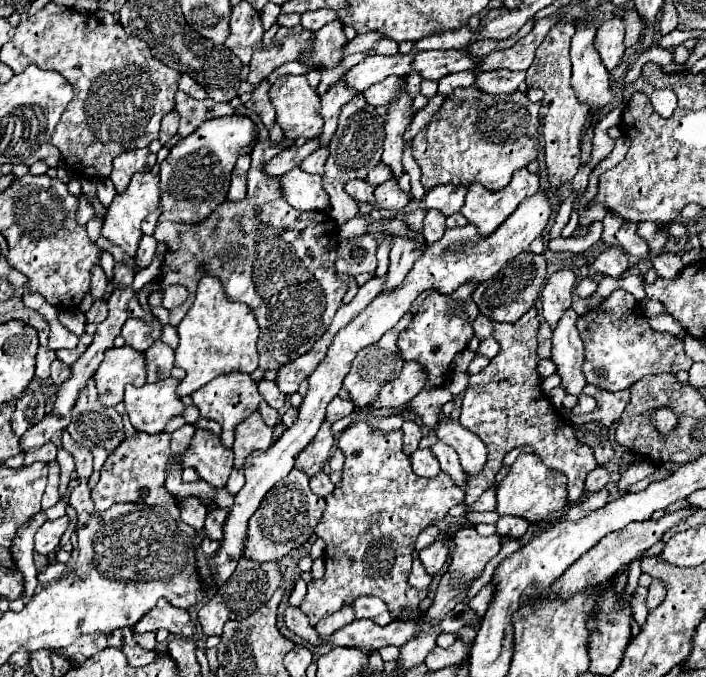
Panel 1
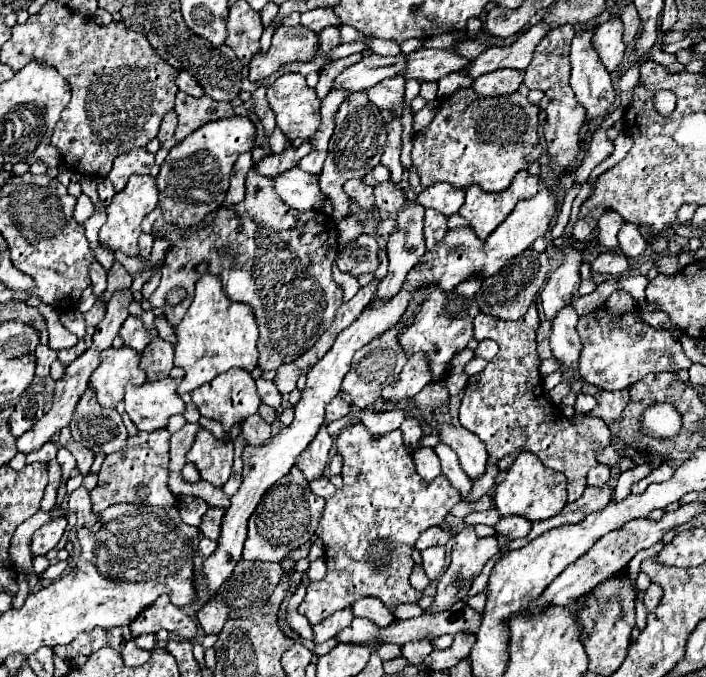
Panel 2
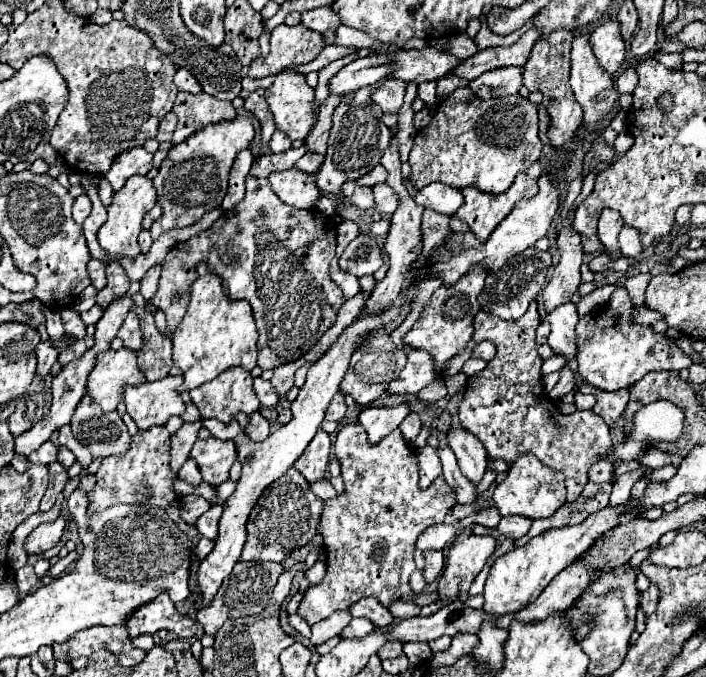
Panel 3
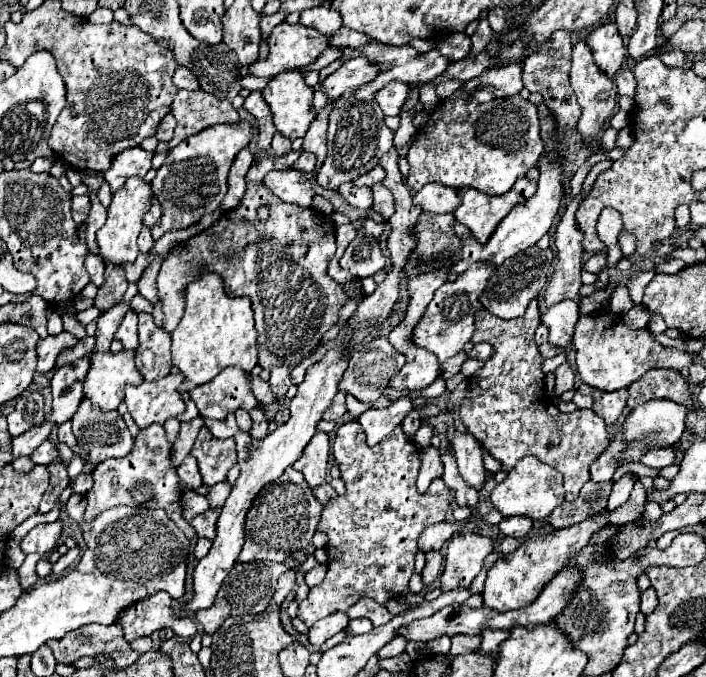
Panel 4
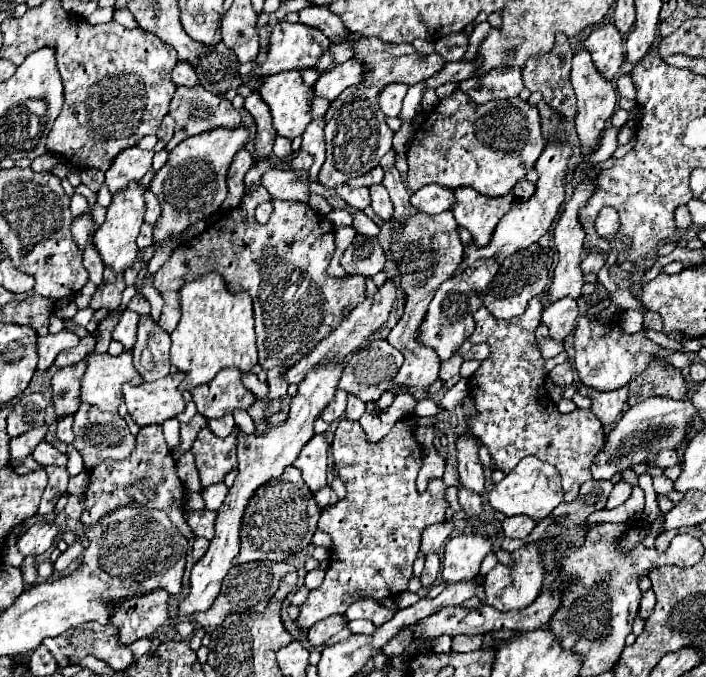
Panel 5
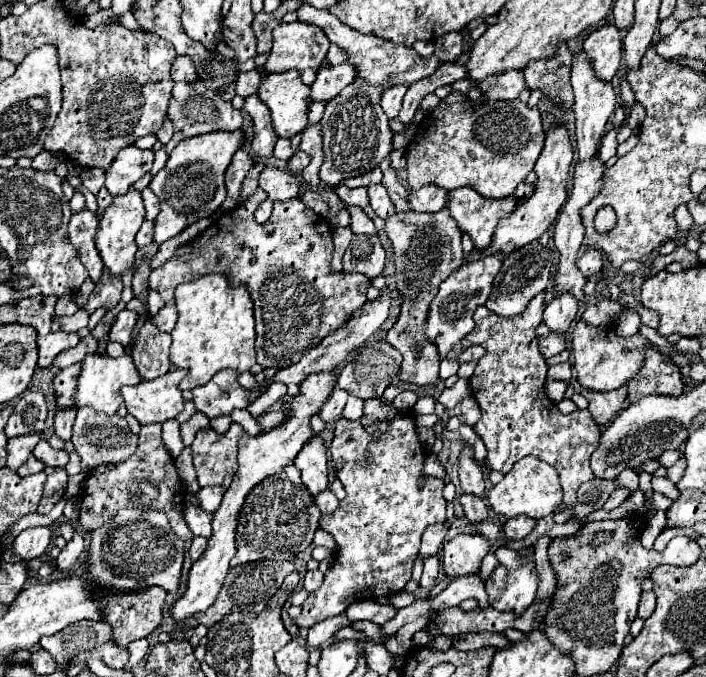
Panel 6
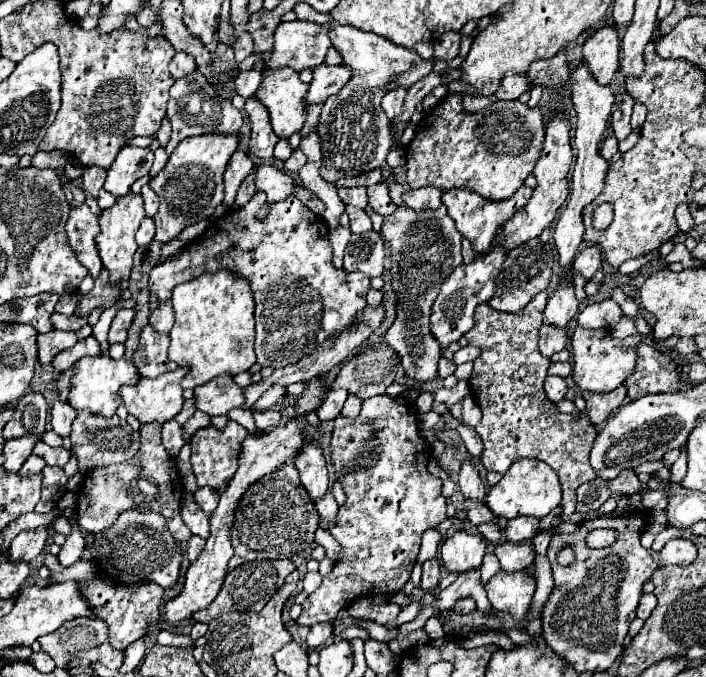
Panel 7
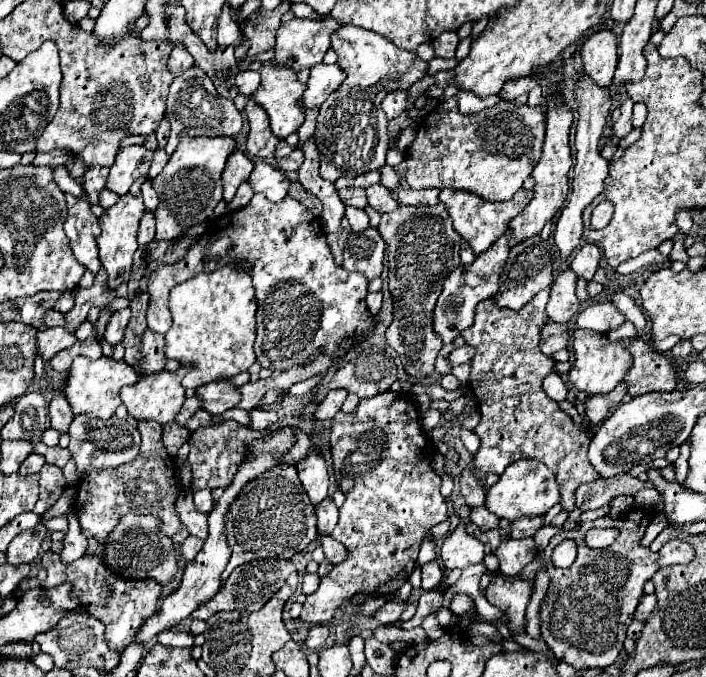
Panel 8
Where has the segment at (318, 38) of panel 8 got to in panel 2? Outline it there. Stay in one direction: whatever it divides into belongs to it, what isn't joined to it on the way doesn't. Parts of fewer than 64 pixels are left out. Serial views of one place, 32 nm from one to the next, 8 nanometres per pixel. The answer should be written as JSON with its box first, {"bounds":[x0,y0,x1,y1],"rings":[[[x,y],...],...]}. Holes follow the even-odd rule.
{"bounds":[248,26,318,82],"rings":[[[278,26],[274,32],[272,46],[266,54],[258,54],[248,64],[252,82],[274,74],[280,66],[292,62],[310,62],[316,56],[318,34],[304,26]]]}

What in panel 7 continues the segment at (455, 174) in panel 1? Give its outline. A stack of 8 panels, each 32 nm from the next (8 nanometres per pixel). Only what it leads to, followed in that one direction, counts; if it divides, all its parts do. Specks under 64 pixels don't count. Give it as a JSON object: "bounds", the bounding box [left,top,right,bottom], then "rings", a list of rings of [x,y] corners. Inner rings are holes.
{"bounds":[406,94,544,200],"rings":[[[460,94],[442,98],[418,124],[416,136],[406,150],[406,182],[412,190],[436,186],[436,188],[468,188],[486,200],[508,200],[534,170],[544,144],[544,120],[538,106],[530,108],[518,100],[496,102],[482,112],[470,114],[462,110]]]}

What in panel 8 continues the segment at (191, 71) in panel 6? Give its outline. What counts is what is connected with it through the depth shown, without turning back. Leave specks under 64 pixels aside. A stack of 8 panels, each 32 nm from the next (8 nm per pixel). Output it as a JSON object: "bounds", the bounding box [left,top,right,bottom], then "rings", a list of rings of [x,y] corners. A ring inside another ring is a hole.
{"bounds":[168,44,194,74],"rings":[[[172,44],[172,52],[168,56],[168,70],[172,74],[178,74],[178,72],[190,68],[192,64],[194,64],[194,60],[188,52],[184,52],[184,46],[182,44]]]}

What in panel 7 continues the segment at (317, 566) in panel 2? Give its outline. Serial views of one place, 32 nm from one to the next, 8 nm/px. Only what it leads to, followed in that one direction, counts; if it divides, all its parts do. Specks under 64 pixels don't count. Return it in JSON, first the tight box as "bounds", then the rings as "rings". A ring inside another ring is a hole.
{"bounds":[304,572,322,594],"rings":[[[308,572],[306,576],[304,576],[304,592],[306,594],[312,594],[318,586],[320,586],[320,582],[322,582],[322,576],[318,574],[318,572]]]}

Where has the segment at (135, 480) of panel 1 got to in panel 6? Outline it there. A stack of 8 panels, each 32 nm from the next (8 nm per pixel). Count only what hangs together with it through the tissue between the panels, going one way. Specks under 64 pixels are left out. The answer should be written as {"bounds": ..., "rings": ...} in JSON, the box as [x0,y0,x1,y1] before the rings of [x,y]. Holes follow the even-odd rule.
{"bounds":[80,424,192,540],"rings":[[[146,424],[140,430],[140,440],[138,440],[138,450],[134,456],[120,464],[110,464],[110,466],[100,466],[88,472],[88,478],[84,482],[84,490],[80,494],[80,524],[86,532],[92,532],[96,528],[102,528],[106,520],[112,520],[120,508],[154,508],[154,510],[164,510],[172,532],[176,536],[182,536],[182,540],[192,540],[192,532],[186,526],[182,518],[182,508],[184,508],[185,489],[179,479],[174,458],[166,452],[162,444],[162,426],[160,424]],[[168,484],[170,486],[170,502],[164,504],[160,500],[160,488]]]}

